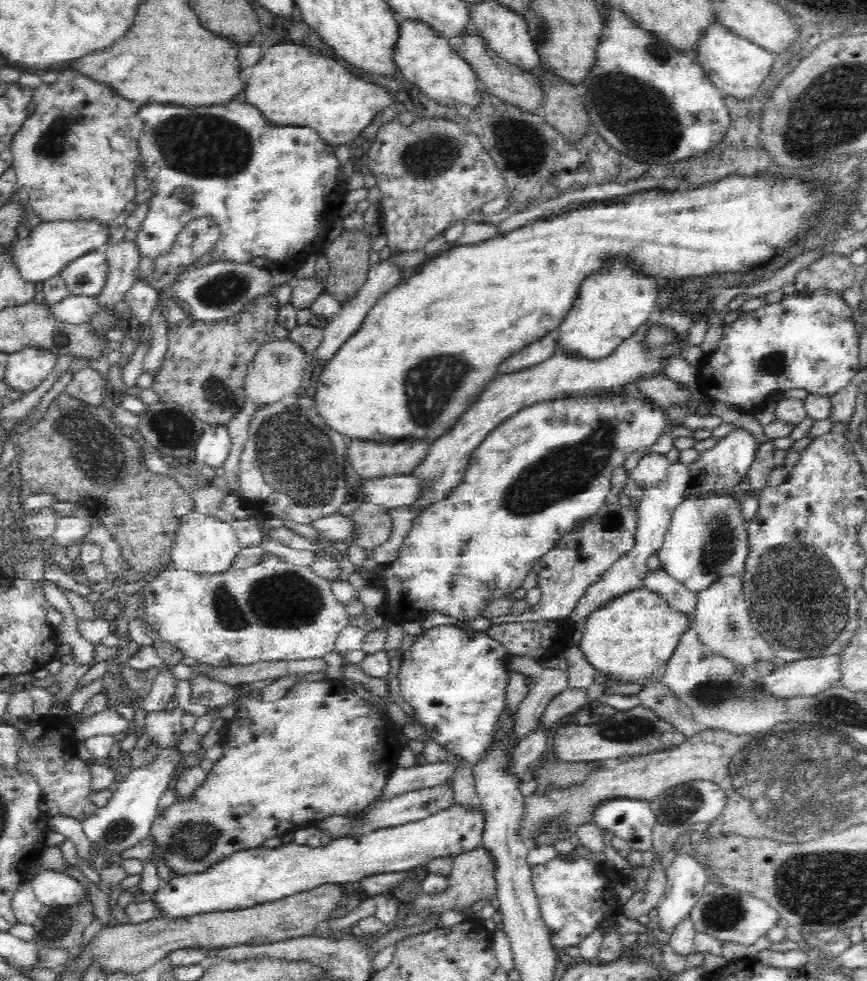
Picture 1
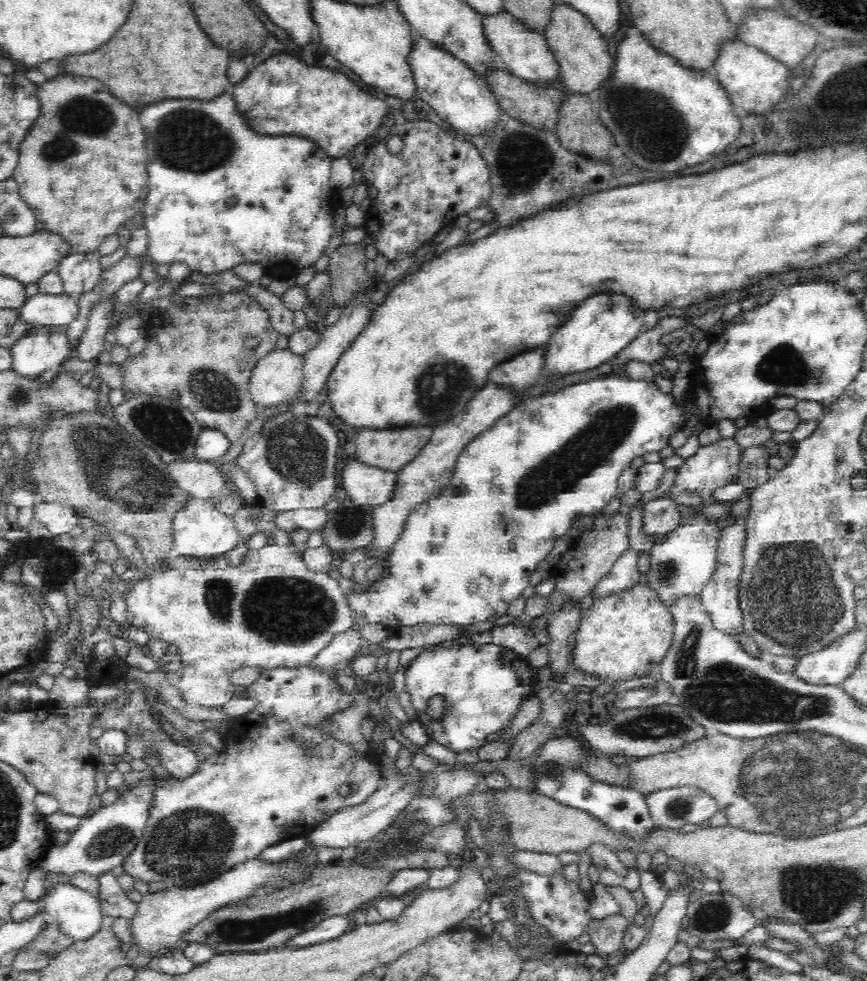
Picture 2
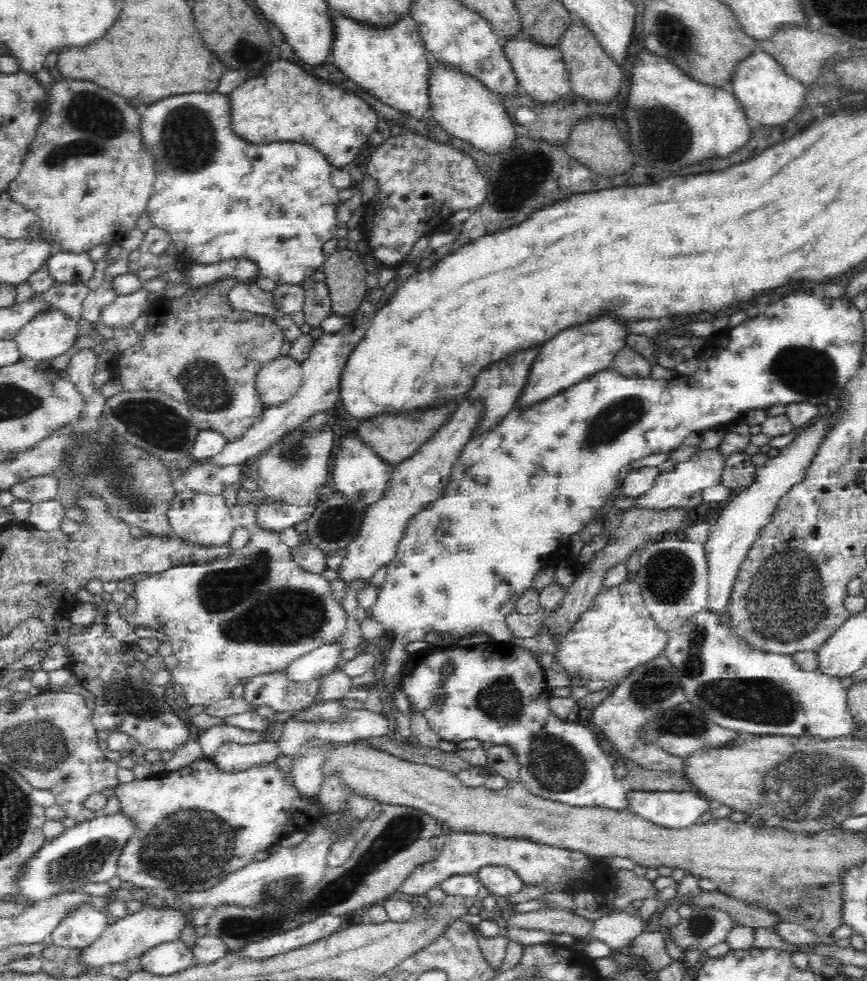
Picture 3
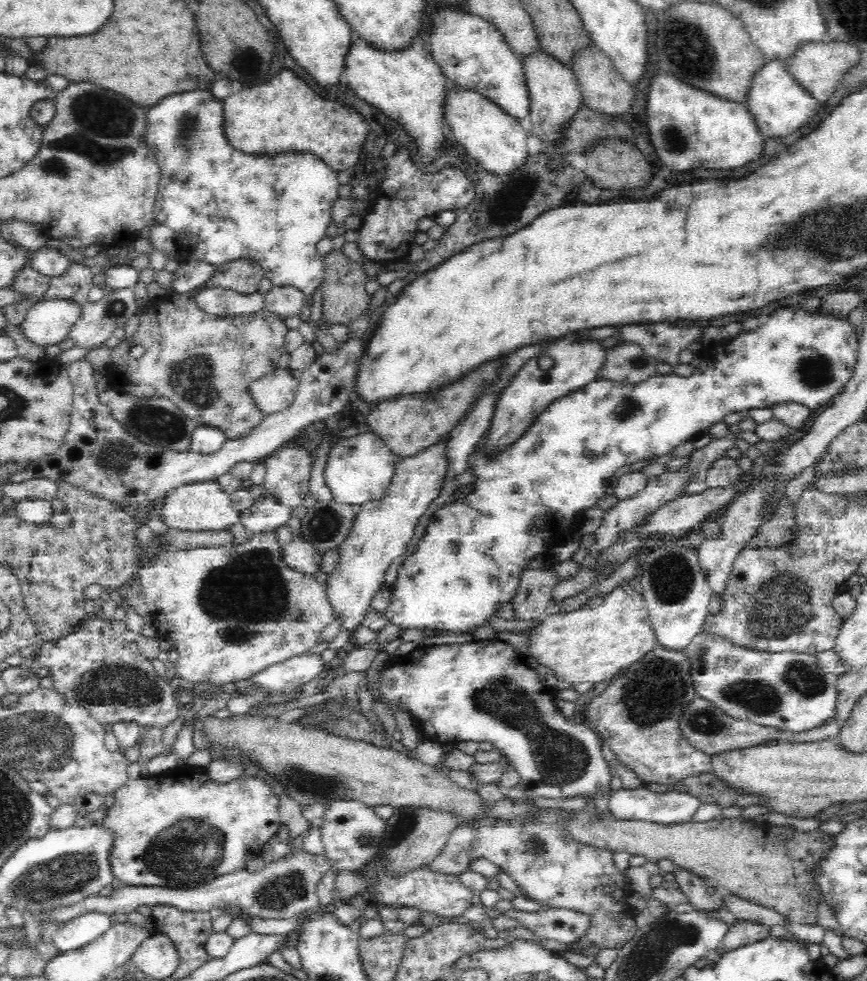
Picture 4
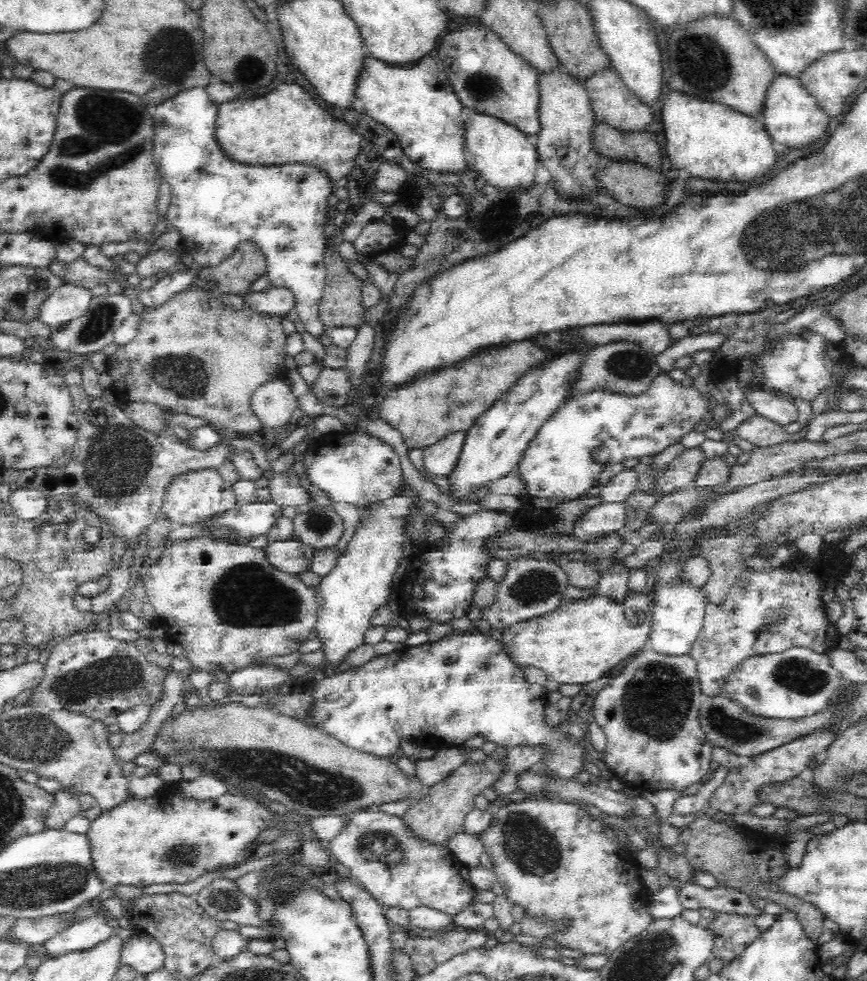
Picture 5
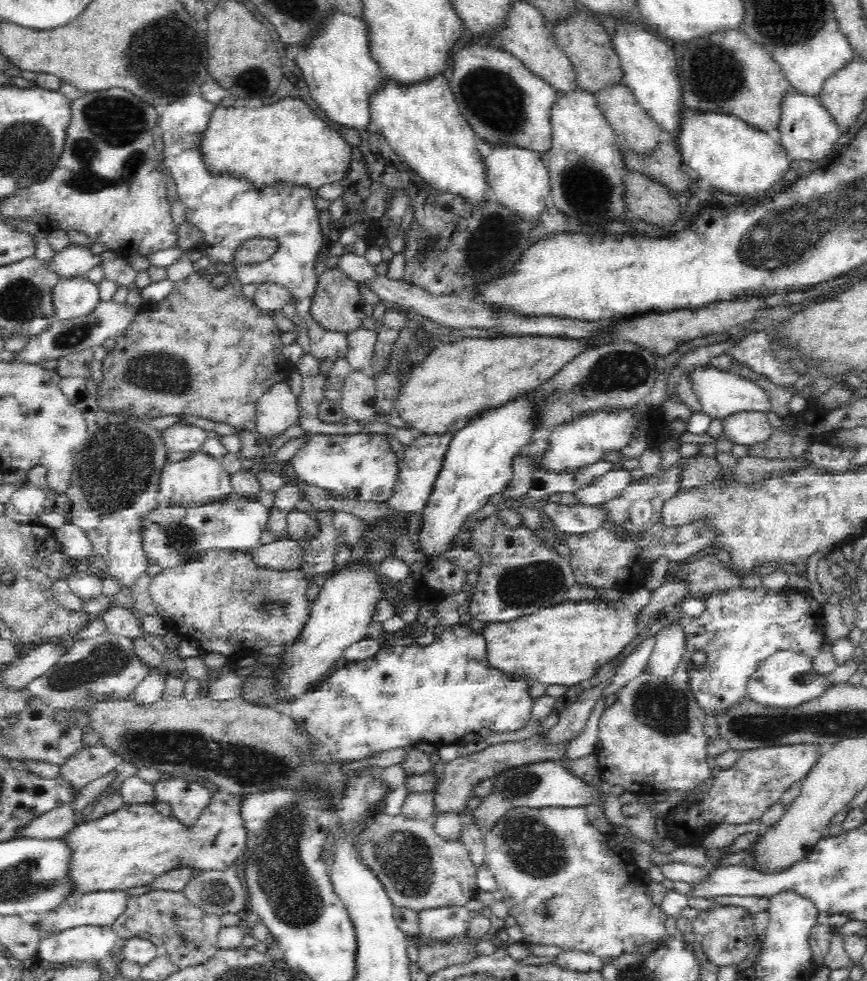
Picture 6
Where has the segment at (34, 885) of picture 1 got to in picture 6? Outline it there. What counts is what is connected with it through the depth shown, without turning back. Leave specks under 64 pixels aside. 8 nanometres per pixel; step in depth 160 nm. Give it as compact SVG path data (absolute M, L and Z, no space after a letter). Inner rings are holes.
M87 925L42 938L36 960L51 964L77 960L102 960L110 955L119 937L111 926Z

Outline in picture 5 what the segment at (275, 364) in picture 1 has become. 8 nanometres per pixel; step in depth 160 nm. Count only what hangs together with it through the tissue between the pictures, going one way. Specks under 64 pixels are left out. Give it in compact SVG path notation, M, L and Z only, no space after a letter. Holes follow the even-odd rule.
M270 380L256 388L250 406L263 429L276 429L292 420L298 400L283 380Z

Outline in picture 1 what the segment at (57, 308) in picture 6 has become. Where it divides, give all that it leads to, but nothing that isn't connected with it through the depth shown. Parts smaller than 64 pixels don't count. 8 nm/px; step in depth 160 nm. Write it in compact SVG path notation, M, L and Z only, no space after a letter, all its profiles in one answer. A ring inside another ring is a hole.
M24 348L7 355L4 385L22 394L33 391L52 374L57 360L57 356L42 348Z

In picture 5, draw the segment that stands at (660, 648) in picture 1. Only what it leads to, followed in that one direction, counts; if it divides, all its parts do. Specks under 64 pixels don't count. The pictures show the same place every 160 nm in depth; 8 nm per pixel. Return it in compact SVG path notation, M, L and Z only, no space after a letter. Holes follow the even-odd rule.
M628 590L624 602L617 603L611 597L598 593L590 598L566 601L552 612L513 624L502 630L500 642L514 663L522 667L534 666L546 673L548 680L559 684L586 684L603 678L613 666L618 666L628 656L636 654L643 647L653 623L653 611L648 605L648 597L639 592Z

